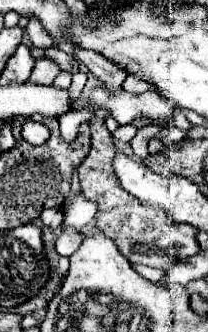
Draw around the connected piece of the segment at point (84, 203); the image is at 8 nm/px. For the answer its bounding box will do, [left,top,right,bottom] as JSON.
[63,195,97,231]

